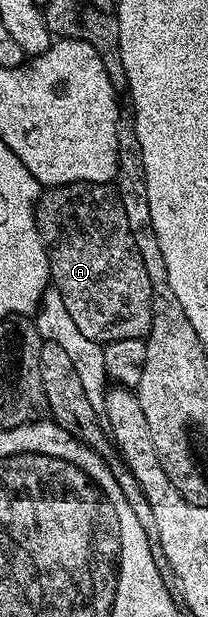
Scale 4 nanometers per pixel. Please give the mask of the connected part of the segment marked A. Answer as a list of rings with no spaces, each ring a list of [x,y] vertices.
[[[62,184],[58,188],[48,188],[36,201],[36,225],[40,231],[40,237],[44,243],[44,249],[48,252],[48,270],[51,283],[62,294],[66,308],[71,318],[77,323],[78,330],[100,345],[107,346],[115,340],[122,338],[134,338],[144,340],[148,331],[152,329],[152,283],[146,274],[146,266],[142,262],[142,254],[138,254],[138,246],[134,242],[134,234],[130,230],[130,222],[126,222],[126,210],[122,210],[120,194],[112,184]]]

